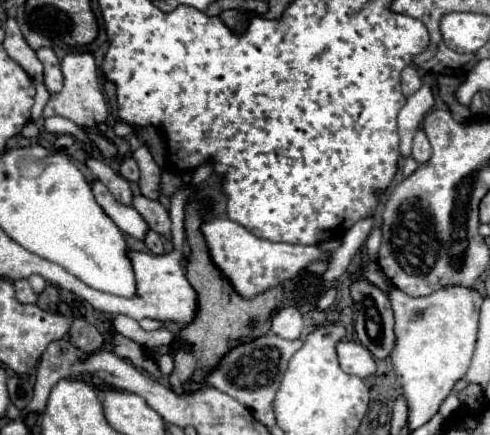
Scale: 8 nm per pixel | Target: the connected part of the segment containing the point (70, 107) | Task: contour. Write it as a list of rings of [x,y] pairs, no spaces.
[[[88,52],[82,54],[66,54],[62,60],[62,71],[60,61],[60,72],[64,74],[64,88],[58,94],[52,94],[46,108],[44,108],[44,118],[48,116],[64,116],[84,128],[96,128],[104,124],[108,118],[108,104],[104,100],[104,94],[98,84],[98,72],[96,72],[96,62],[94,56]]]

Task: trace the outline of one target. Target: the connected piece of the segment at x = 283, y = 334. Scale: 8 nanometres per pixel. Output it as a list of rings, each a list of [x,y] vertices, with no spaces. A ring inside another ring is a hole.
[[[296,308],[280,310],[272,320],[272,332],[280,338],[286,338],[286,340],[300,338],[302,328],[304,328],[304,322],[302,322],[302,316]]]

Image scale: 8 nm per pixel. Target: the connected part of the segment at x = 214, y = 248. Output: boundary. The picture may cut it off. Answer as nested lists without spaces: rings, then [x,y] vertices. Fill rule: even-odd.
[[[216,217],[202,224],[202,232],[206,236],[206,244],[210,244],[210,254],[214,256],[214,264],[234,280],[234,288],[242,292],[242,296],[256,296],[258,292],[266,292],[280,284],[282,280],[294,278],[308,264],[330,256],[322,252],[318,246],[298,246],[298,244],[274,244],[250,234],[244,226],[232,220],[218,220]]]

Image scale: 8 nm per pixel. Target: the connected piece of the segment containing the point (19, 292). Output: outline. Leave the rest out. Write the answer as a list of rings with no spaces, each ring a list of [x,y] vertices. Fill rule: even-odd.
[[[16,280],[14,282],[14,288],[16,288],[16,298],[22,302],[22,304],[34,304],[38,300],[36,292],[30,288],[30,284],[26,280]]]

